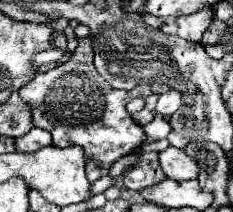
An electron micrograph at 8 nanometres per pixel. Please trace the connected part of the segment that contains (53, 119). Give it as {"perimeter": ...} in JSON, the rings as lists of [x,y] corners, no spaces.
{"perimeter":[[[79,39],[71,61],[61,63],[47,73],[37,75],[25,89],[19,91],[21,99],[31,107],[33,125],[47,129],[53,135],[55,147],[79,145],[85,149],[87,179],[95,183],[109,173],[109,167],[123,155],[133,153],[143,143],[143,127],[137,125],[127,113],[127,103],[135,97],[149,97],[149,85],[137,85],[131,91],[113,89],[93,65],[93,49],[89,39]]]}

